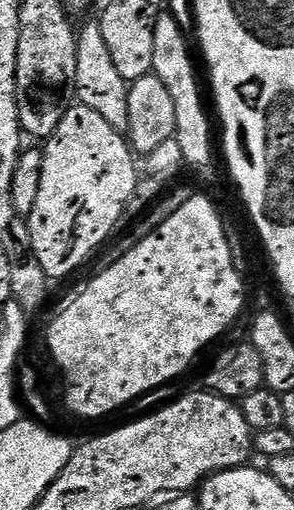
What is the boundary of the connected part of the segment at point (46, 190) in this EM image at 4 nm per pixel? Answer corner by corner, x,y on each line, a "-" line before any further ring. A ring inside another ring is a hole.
82,105
68,107
65,117
61,117
61,125
57,125
57,129
45,141
42,152
41,189
37,189
37,205
33,205
26,221
31,252
48,280
55,281
73,274
118,225
123,206
135,195
136,156
124,132
113,129
105,117
100,117
94,109

